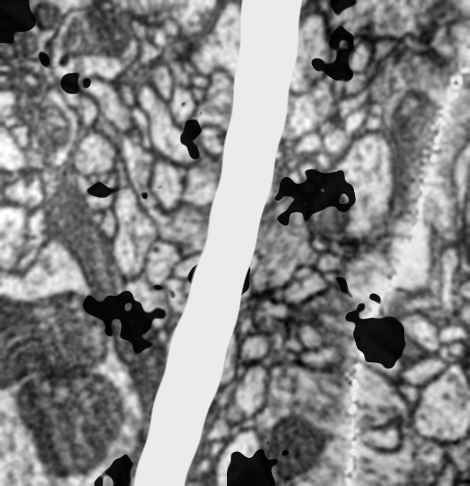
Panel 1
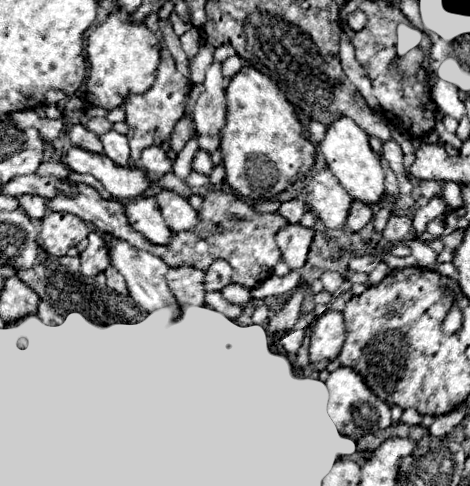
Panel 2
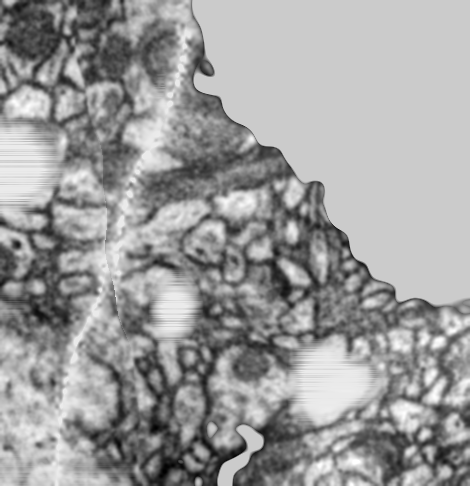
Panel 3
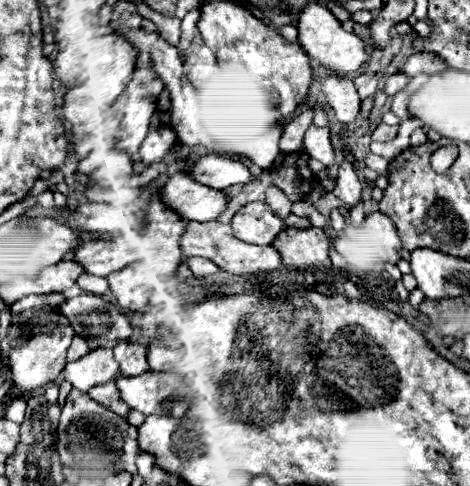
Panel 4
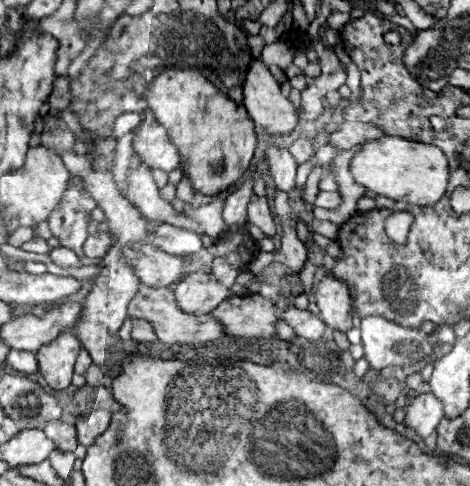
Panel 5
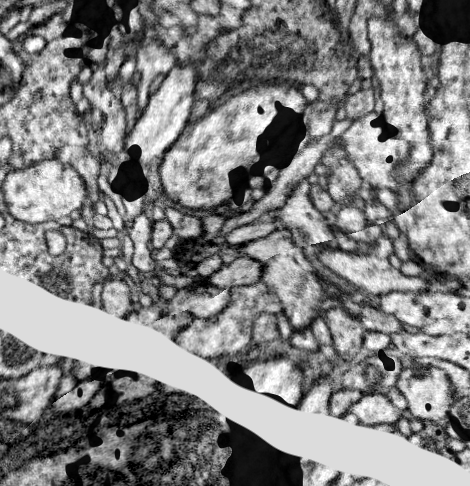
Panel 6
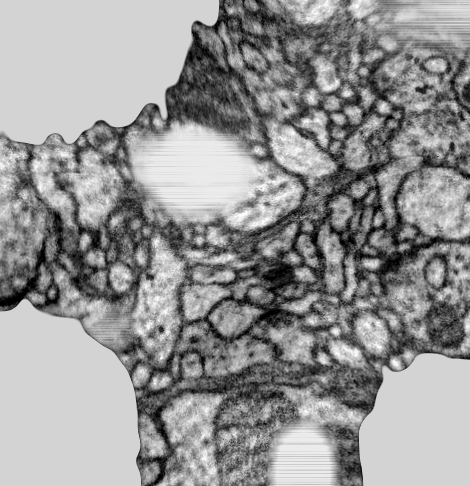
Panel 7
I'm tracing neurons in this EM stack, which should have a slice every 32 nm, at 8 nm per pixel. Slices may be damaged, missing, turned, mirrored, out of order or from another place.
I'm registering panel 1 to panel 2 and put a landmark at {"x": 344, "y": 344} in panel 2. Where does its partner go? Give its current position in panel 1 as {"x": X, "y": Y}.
{"x": 263, "y": 406}

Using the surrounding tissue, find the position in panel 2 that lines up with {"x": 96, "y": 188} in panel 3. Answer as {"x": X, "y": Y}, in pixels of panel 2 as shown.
{"x": 79, "y": 234}

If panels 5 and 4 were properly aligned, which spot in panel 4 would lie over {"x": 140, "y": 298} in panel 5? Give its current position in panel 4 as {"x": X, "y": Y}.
{"x": 194, "y": 234}

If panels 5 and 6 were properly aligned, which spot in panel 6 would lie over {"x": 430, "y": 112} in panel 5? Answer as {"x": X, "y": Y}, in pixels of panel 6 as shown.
{"x": 8, "y": 132}

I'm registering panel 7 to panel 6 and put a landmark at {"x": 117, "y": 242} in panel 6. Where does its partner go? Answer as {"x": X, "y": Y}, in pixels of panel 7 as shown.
{"x": 361, "y": 263}

